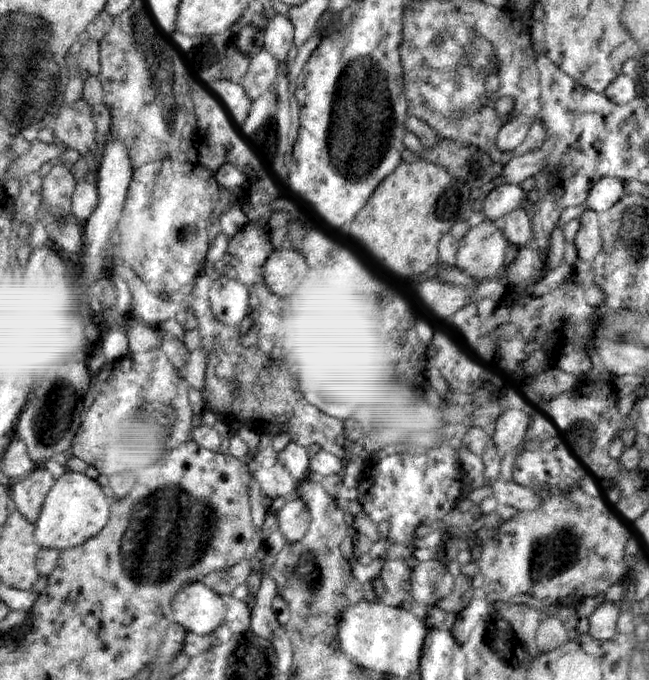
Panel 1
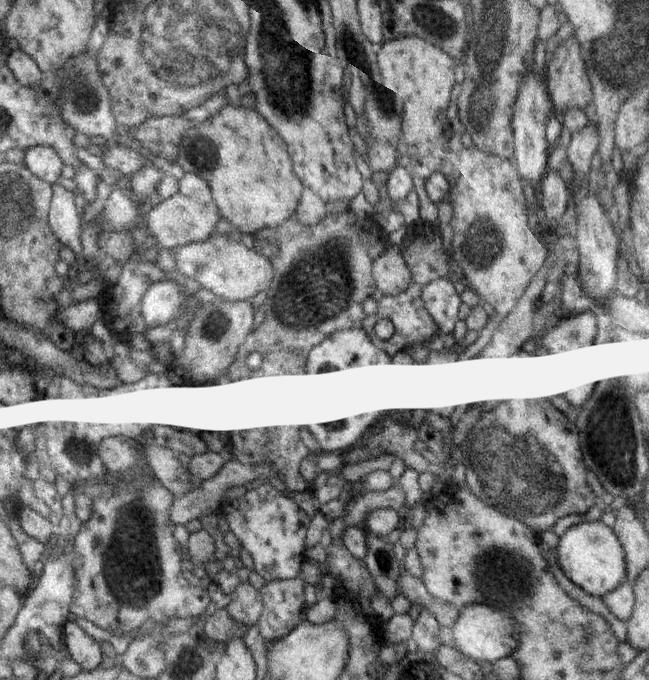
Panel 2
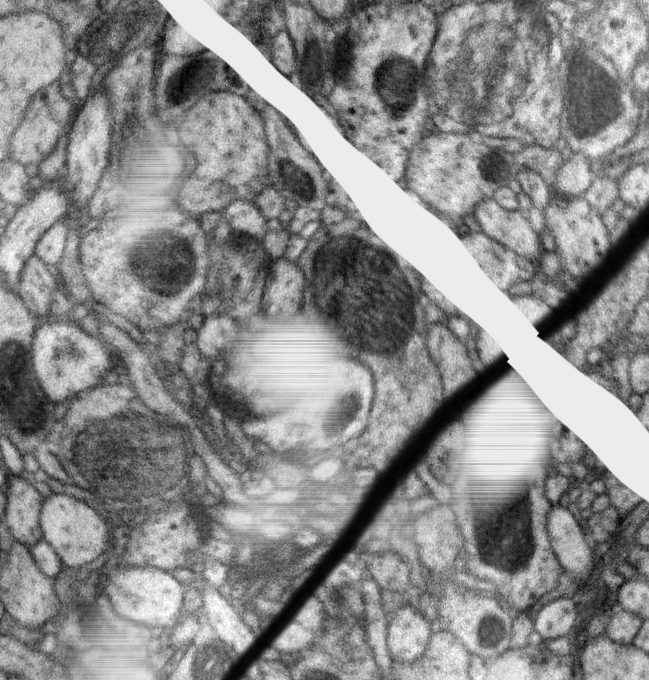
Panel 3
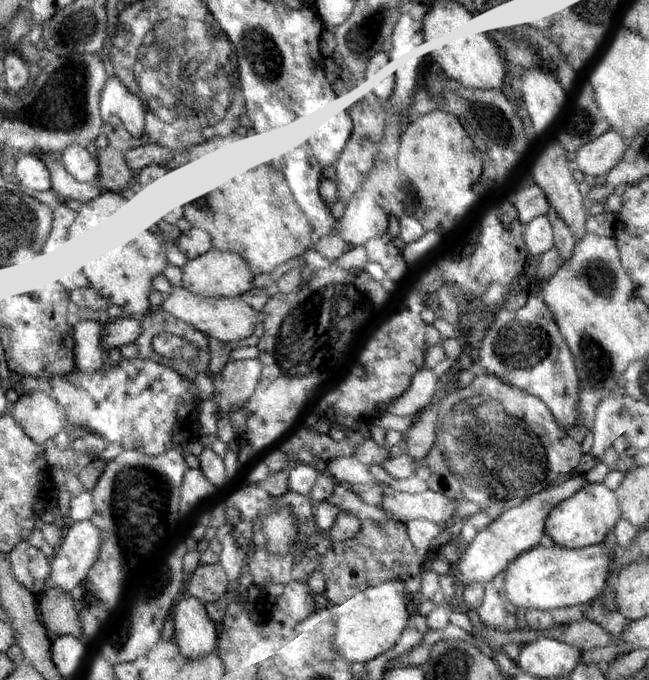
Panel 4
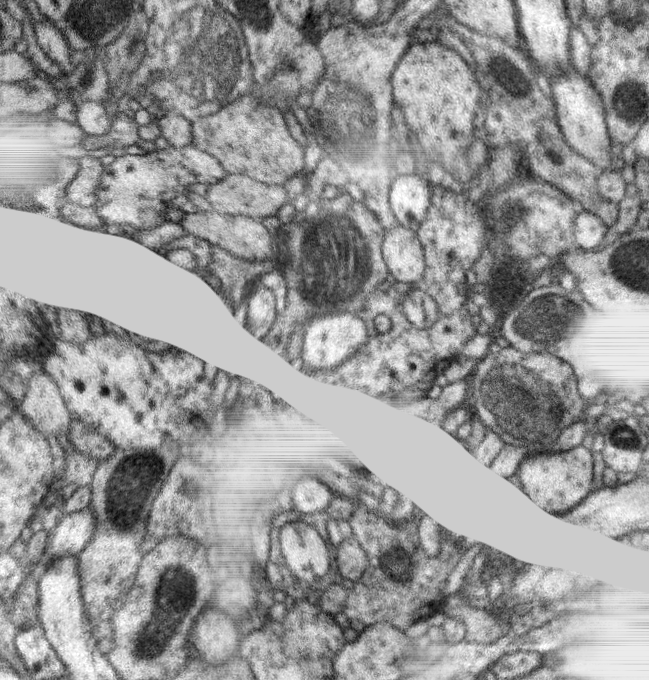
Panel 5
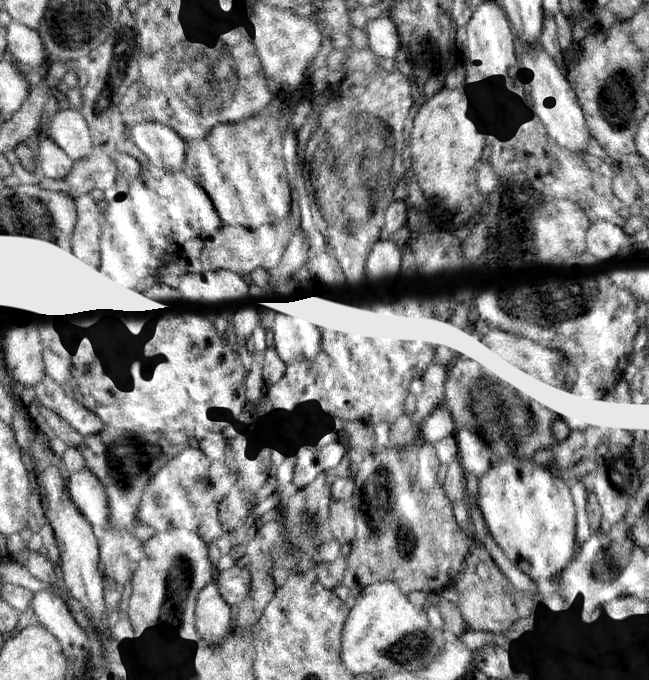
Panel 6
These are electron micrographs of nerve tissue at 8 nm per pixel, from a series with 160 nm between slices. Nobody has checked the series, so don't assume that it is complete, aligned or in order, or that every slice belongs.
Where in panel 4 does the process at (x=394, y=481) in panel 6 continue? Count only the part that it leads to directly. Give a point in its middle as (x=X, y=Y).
(x=358, y=568)

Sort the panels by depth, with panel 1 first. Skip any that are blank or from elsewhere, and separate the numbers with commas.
1, 2, 3, 4, 5, 6

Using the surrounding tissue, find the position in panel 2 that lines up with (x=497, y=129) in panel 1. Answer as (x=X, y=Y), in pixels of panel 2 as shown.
(x=142, y=92)

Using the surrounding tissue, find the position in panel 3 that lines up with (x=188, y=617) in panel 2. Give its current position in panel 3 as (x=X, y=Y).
(x=456, y=595)

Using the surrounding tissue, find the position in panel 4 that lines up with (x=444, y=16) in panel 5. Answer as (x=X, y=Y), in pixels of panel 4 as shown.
(x=451, y=86)

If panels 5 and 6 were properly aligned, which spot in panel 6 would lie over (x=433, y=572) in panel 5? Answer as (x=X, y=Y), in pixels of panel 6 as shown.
(x=427, y=537)

